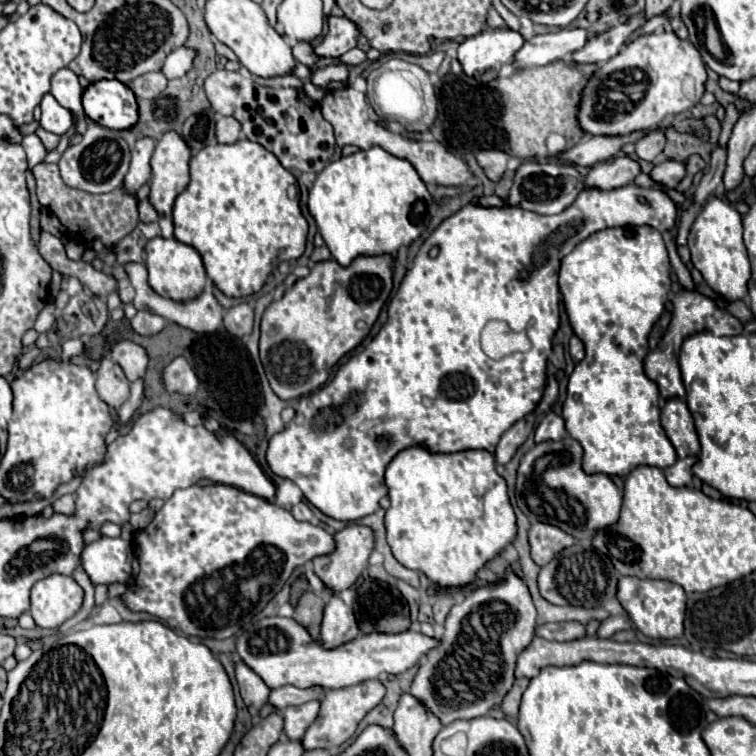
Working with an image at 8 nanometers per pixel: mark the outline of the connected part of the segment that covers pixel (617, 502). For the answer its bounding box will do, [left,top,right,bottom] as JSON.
[516,436,622,540]

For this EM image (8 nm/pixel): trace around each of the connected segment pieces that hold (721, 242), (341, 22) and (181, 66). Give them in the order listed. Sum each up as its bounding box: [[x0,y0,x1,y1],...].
[[688,196,750,302],[314,16,360,56],[162,48,196,80]]

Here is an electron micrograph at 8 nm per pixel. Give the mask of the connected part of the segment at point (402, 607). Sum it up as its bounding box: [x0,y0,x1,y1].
[352,578,410,634]

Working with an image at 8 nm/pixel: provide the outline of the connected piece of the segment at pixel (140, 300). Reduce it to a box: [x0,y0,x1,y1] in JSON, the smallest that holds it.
[124,264,224,332]

